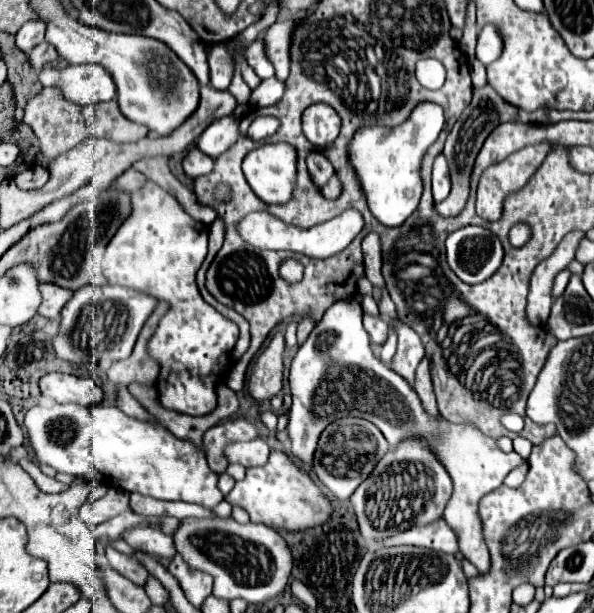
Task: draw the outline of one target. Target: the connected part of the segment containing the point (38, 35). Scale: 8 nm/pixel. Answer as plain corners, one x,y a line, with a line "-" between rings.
38,20
38,22
26,22
18,30
18,34
16,34
16,46
24,54
28,54
36,44
40,44
44,40
44,32
46,32
46,28
44,28
42,20

